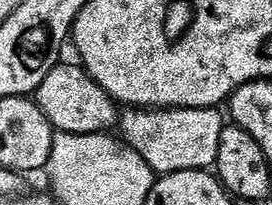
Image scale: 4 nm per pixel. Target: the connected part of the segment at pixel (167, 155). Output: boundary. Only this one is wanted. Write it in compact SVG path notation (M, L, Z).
M125 108L119 114L122 139L147 160L154 175L164 176L188 170L209 170L216 167L219 136L223 136L227 118L220 109L183 108L182 110L146 110Z

